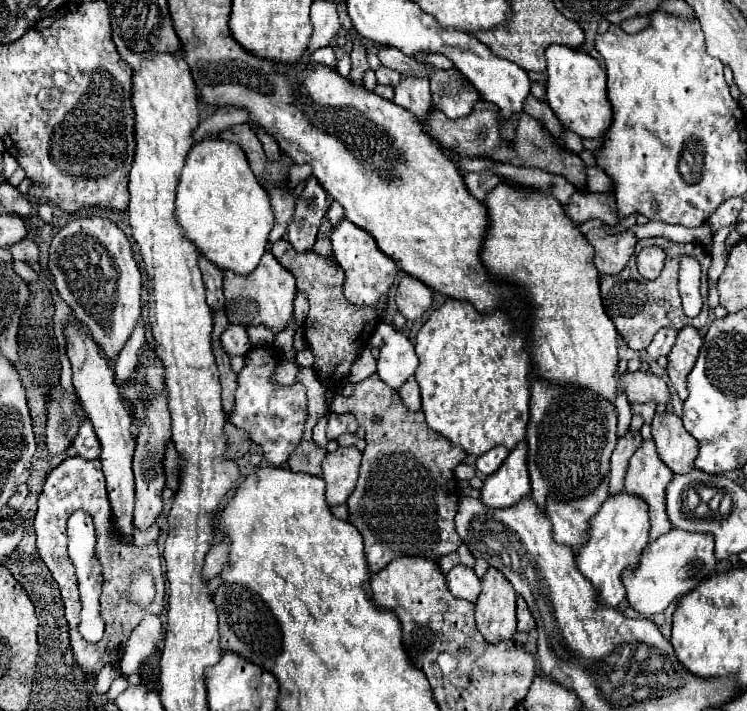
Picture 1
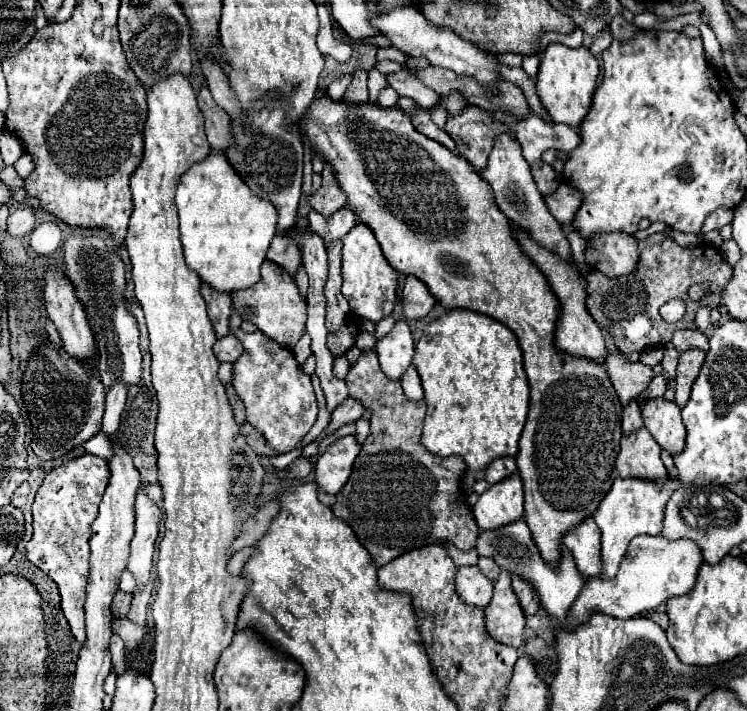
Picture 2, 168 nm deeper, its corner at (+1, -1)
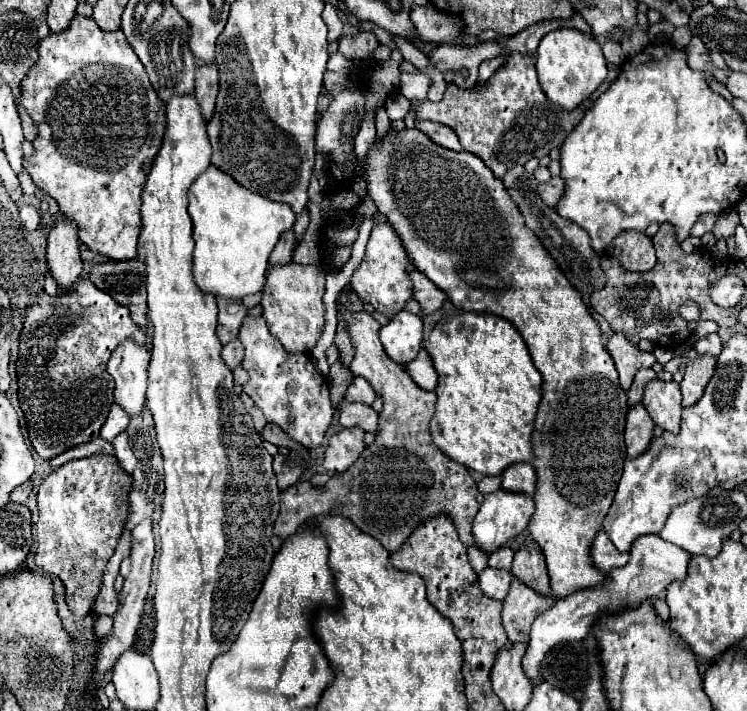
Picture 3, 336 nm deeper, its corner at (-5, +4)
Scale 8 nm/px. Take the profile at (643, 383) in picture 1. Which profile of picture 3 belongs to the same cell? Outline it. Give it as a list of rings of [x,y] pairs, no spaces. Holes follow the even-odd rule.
[[[613,334],[609,338],[607,352],[611,354],[611,358],[613,358],[615,366],[617,366],[619,380],[621,380],[621,388],[625,392],[631,388],[637,370],[651,368],[657,362],[657,358],[655,358],[653,352],[641,352],[623,334]]]

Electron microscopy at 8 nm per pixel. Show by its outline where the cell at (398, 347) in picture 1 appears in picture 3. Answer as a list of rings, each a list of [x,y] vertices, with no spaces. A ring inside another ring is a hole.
[[[405,310],[393,316],[389,324],[381,328],[381,344],[385,346],[387,356],[401,366],[409,364],[419,354],[421,342],[423,322],[419,316]]]

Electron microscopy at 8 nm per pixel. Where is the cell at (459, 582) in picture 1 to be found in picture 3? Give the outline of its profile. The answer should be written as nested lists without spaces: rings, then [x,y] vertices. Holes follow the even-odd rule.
[[[487,566],[481,574],[479,574],[479,588],[483,590],[483,594],[487,594],[493,600],[503,600],[507,596],[509,584],[511,584],[513,576],[511,572],[503,572],[503,570],[495,570],[491,566]]]

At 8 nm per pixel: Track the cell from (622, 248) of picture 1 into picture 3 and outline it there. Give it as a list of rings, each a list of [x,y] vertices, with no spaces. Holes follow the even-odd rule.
[[[619,232],[607,246],[607,254],[617,258],[625,270],[645,272],[655,266],[655,250],[643,232]]]

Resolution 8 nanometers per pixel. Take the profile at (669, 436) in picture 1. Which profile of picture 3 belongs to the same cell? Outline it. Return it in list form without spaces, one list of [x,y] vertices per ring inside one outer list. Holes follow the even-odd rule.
[[[653,380],[645,388],[643,406],[657,426],[671,434],[679,434],[681,428],[681,392],[677,382]]]

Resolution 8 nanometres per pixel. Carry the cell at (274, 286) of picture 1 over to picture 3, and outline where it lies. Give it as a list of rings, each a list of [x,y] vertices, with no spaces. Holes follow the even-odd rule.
[[[285,264],[271,266],[267,270],[265,286],[261,290],[261,308],[263,318],[273,336],[281,340],[287,352],[311,352],[317,338],[323,332],[323,294],[325,294],[325,272],[317,266],[301,266],[301,264]]]

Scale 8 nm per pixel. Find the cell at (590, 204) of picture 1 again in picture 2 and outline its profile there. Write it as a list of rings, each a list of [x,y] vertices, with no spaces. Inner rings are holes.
[[[561,183],[551,195],[545,195],[547,209],[561,225],[569,225],[573,221],[573,215],[577,213],[581,201],[583,195],[565,183]]]

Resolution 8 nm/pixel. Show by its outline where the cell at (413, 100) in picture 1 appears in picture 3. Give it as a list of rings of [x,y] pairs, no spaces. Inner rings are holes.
[[[423,120],[423,122],[417,122],[415,124],[419,130],[423,130],[433,142],[449,148],[449,150],[463,150],[461,148],[461,142],[459,138],[453,134],[453,130],[449,126],[443,126],[443,124],[437,124],[437,122],[431,122],[431,120]]]

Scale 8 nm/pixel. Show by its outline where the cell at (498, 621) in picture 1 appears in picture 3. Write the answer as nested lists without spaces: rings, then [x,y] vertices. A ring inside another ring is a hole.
[[[513,578],[507,598],[503,600],[501,620],[511,642],[529,642],[533,620],[553,606],[551,596],[539,596],[535,590]]]

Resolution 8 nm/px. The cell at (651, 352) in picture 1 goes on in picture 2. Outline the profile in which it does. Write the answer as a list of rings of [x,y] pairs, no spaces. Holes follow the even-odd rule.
[[[685,329],[685,331],[677,331],[673,337],[673,345],[675,349],[681,351],[689,351],[689,349],[701,349],[701,351],[709,351],[709,339],[697,331],[697,329]]]

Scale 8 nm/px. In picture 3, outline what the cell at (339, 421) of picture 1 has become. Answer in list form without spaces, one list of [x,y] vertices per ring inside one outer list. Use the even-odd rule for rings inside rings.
[[[355,378],[353,384],[347,388],[345,398],[349,402],[363,402],[363,404],[373,404],[373,400],[377,398],[375,390],[371,388],[371,384],[365,378]]]

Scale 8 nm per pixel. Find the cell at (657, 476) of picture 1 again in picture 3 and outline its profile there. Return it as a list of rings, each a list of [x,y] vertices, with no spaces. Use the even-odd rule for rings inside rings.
[[[637,404],[635,408],[629,410],[627,426],[625,426],[625,444],[627,444],[629,460],[637,458],[639,454],[643,454],[649,448],[649,444],[653,440],[653,430],[655,430],[655,424],[641,404]]]

